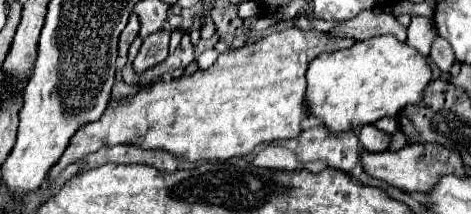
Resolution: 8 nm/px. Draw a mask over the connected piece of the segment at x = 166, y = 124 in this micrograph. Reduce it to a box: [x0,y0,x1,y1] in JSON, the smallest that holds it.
[48,28,354,180]

